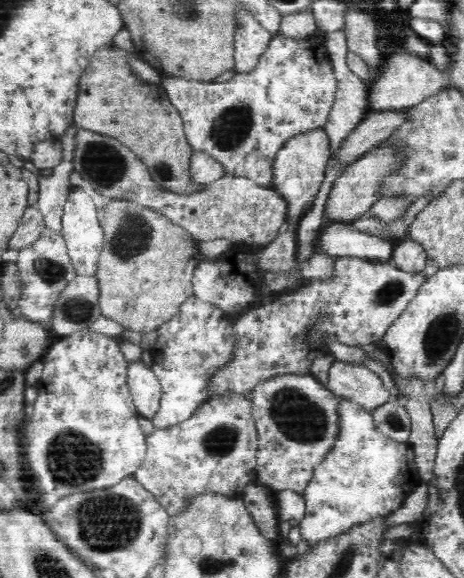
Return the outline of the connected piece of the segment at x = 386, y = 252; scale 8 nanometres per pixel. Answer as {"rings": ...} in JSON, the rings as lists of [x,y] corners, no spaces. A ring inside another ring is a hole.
{"rings":[[[351,224],[325,225],[315,252],[335,257],[357,257],[379,263],[391,262],[395,241],[355,230]]]}

